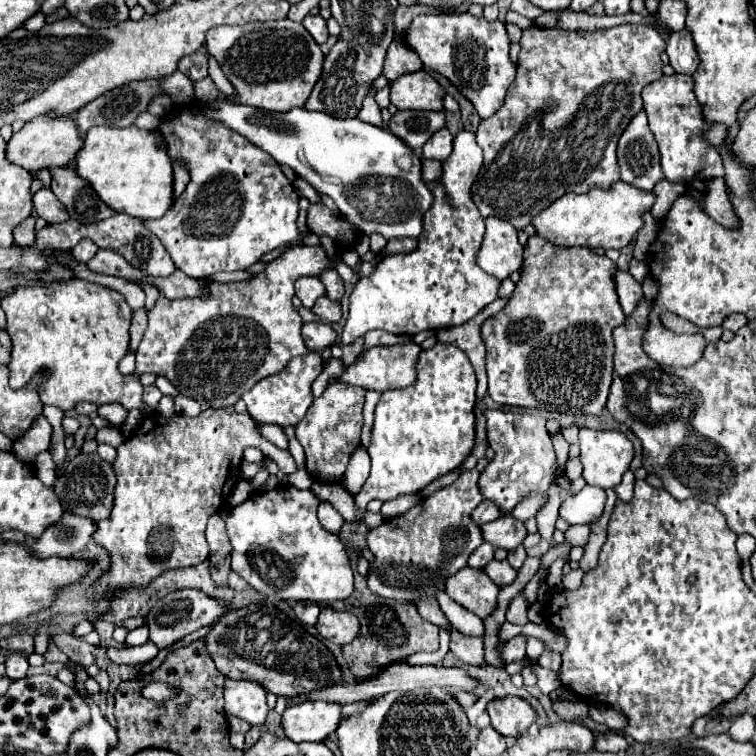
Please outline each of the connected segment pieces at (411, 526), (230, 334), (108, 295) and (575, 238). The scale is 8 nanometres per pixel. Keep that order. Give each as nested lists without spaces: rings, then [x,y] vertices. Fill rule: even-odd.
[[[477,469],[461,471],[453,485],[435,491],[401,517],[385,521],[381,527],[369,531],[367,543],[375,561],[367,583],[375,595],[397,601],[435,597],[437,589],[443,589],[447,577],[467,567],[469,555],[485,541],[481,527],[471,519],[471,511],[483,501],[477,481]]]
[[[297,245],[283,251],[275,261],[265,267],[265,271],[257,273],[253,279],[241,283],[213,283],[207,289],[207,295],[199,295],[195,299],[171,301],[159,297],[155,307],[149,311],[149,327],[137,347],[137,371],[167,377],[179,389],[179,393],[199,401],[203,409],[233,407],[243,397],[243,393],[247,393],[247,389],[253,387],[257,381],[265,379],[267,375],[279,373],[289,359],[307,353],[307,347],[301,337],[303,319],[293,307],[293,285],[299,277],[319,275],[327,267],[335,267],[341,279],[351,285],[357,283],[361,277],[343,261],[333,265],[333,261],[325,255],[323,247]]]
[[[71,279],[71,283],[43,283],[43,287],[17,287],[15,293],[1,299],[1,307],[7,315],[7,327],[13,341],[11,363],[9,363],[9,385],[21,389],[39,369],[49,369],[53,375],[47,379],[47,395],[43,395],[43,405],[55,405],[61,411],[73,409],[81,401],[91,401],[97,405],[103,403],[121,403],[127,411],[139,409],[141,415],[147,415],[143,407],[143,385],[139,375],[123,375],[119,371],[119,361],[129,353],[129,323],[131,307],[125,297],[113,289],[83,281]]]
[[[615,183],[611,191],[593,187],[587,195],[567,193],[539,215],[535,215],[533,225],[537,235],[547,239],[555,247],[589,247],[589,249],[623,249],[633,241],[637,231],[643,227],[643,211],[651,209],[655,195],[641,191],[627,183]]]

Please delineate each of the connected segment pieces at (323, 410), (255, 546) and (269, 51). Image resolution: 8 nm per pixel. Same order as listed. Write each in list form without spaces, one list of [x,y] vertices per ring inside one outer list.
[[[335,383],[311,403],[311,411],[295,427],[295,435],[305,449],[305,469],[315,483],[339,483],[347,469],[353,451],[359,447],[363,427],[363,403],[365,393],[361,387]]]
[[[293,485],[255,491],[247,501],[233,507],[225,521],[231,541],[231,569],[237,571],[255,591],[283,601],[319,601],[333,603],[353,593],[353,571],[343,543],[337,535],[327,533],[317,521],[319,499],[311,491],[299,491]]]
[[[289,19],[213,27],[207,31],[205,47],[233,83],[239,103],[265,111],[291,111],[295,107],[305,107],[323,71],[325,59],[315,39],[307,35],[307,29]]]

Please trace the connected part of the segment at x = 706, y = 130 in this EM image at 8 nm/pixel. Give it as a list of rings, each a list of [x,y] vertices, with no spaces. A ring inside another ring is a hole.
[[[671,75],[661,77],[659,81],[649,83],[643,89],[643,109],[649,117],[649,127],[659,143],[661,167],[665,179],[687,183],[691,179],[713,179],[723,177],[723,161],[715,147],[725,139],[725,127],[709,127],[703,119],[701,107],[693,93],[693,79],[687,75]]]

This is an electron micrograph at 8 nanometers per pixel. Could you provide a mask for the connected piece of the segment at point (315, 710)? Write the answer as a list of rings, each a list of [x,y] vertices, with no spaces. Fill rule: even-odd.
[[[307,701],[287,707],[283,713],[283,729],[291,741],[323,741],[335,735],[341,721],[339,703]]]

